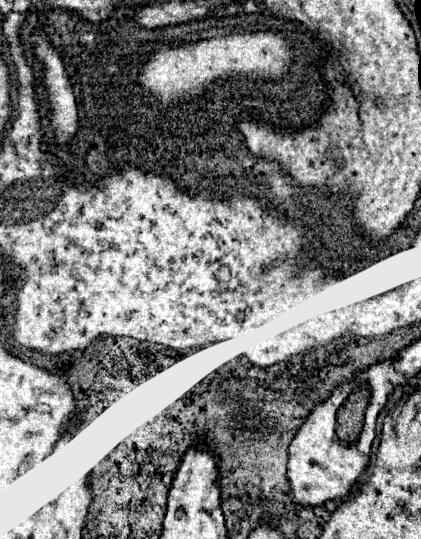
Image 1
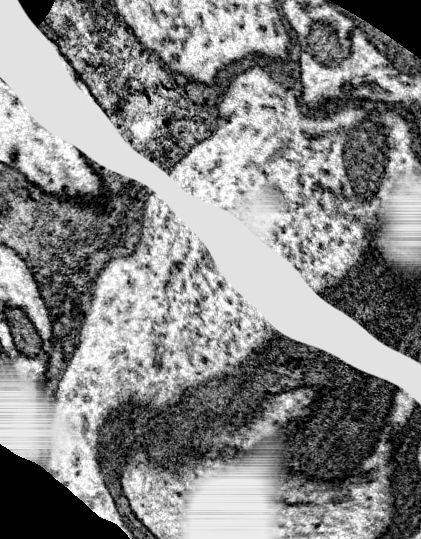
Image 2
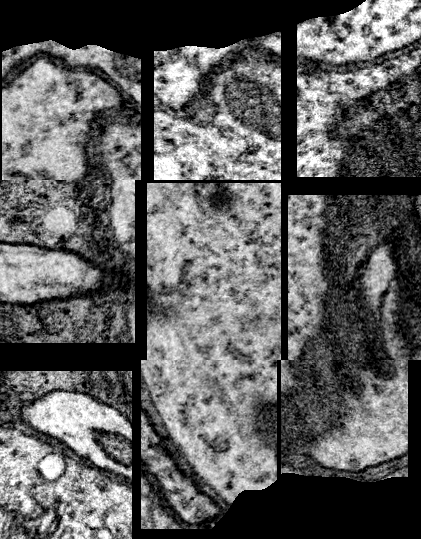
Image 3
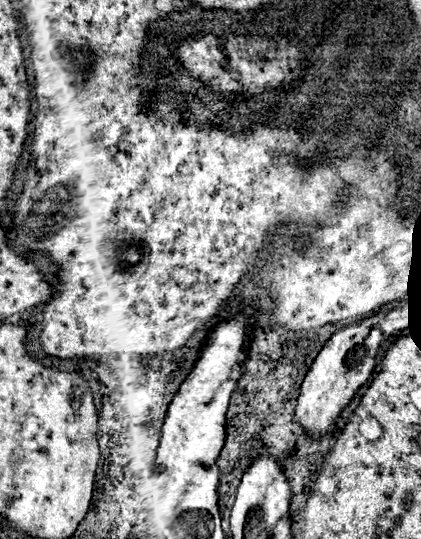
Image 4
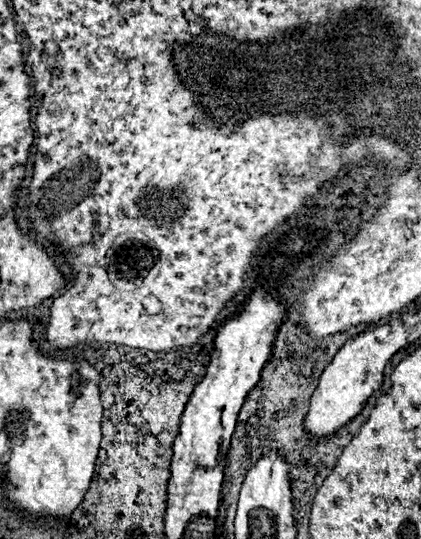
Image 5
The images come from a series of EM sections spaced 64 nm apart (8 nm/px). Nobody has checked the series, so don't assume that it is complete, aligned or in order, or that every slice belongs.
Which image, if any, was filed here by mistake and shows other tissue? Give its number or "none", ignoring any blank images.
none

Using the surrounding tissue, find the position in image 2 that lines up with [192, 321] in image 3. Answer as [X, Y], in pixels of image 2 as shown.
[155, 306]

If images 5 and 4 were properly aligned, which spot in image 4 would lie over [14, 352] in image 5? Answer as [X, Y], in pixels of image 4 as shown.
[15, 353]

